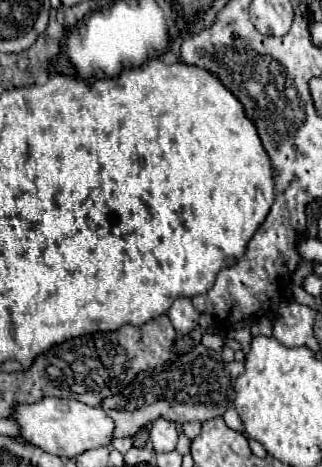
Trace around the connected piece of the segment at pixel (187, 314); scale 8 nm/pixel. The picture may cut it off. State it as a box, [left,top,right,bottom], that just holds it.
[167,297,199,333]

